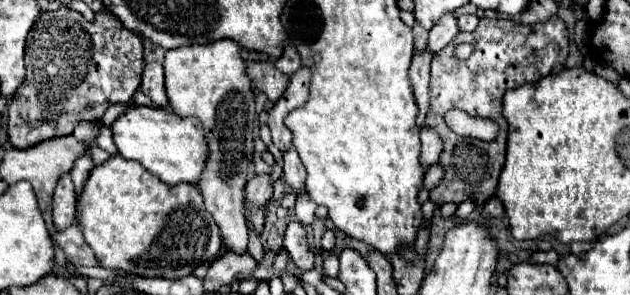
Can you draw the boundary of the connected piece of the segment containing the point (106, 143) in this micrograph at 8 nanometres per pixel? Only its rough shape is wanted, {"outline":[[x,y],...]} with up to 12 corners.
{"outline":[[102,127],[96,141],[112,155],[118,153],[112,129]]}

